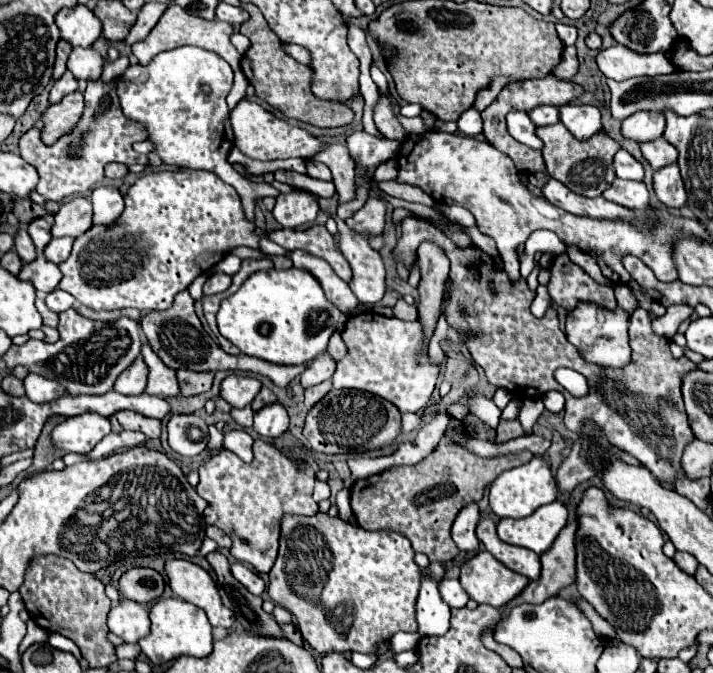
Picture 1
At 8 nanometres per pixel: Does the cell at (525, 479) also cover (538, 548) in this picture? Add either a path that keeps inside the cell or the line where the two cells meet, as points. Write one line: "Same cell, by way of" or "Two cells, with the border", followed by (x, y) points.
Two cells, with the border (501, 519), (525, 519), (527, 518), (527, 516), (531, 516), (531, 514), (534, 514), (541, 506), (559, 500)

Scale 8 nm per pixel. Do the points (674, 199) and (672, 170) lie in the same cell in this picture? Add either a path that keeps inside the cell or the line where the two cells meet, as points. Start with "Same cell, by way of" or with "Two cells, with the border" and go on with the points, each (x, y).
Same cell, by way of (663, 193)

